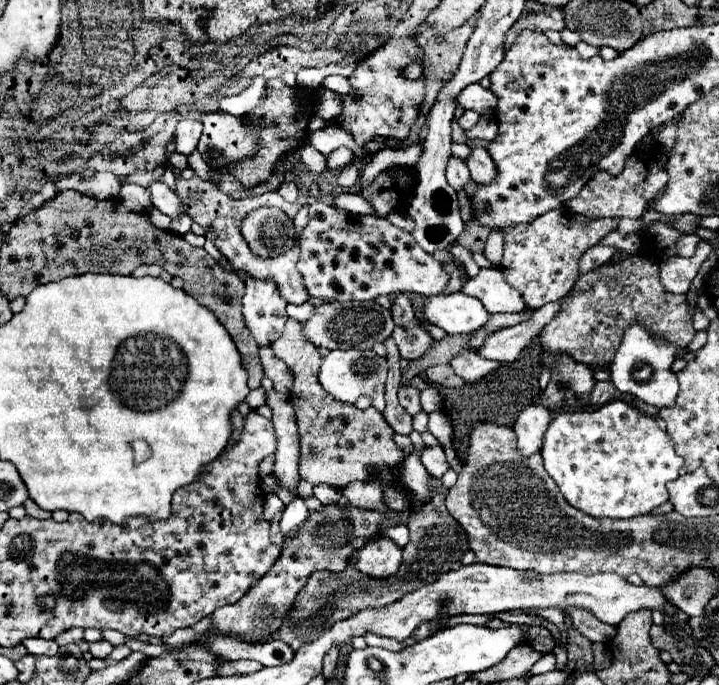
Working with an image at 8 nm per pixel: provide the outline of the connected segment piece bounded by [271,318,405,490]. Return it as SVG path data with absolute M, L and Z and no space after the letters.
M293 318L285 322L283 334L271 344L277 358L281 358L295 376L291 390L291 404L297 416L297 428L301 438L301 458L299 458L299 476L311 484L331 484L333 488L343 490L353 480L369 480L369 466L379 468L379 478L383 486L397 480L397 468L403 464L405 456L393 442L393 428L385 418L375 410L359 410L355 406L343 406L333 398L323 394L323 388L315 380L319 370L319 350L311 346L303 334L301 324Z

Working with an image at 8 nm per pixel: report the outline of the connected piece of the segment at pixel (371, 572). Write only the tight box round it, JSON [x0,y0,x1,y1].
[353,538,401,578]

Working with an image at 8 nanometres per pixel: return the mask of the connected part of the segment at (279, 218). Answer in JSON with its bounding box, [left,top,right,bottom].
[241,208,295,258]

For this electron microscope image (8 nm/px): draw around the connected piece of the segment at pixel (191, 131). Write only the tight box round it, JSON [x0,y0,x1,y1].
[175,118,203,156]

